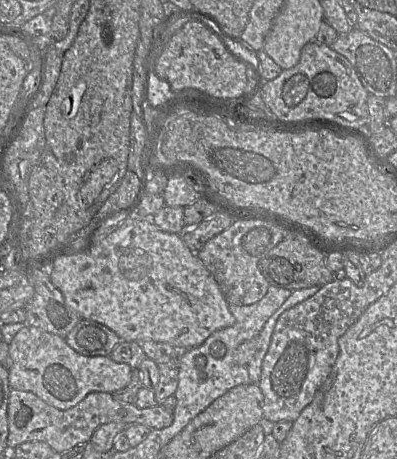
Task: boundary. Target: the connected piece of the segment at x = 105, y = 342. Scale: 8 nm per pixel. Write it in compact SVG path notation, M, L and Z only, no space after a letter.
M81 319L65 340L73 350L87 357L109 356L122 341L105 325L87 319Z

